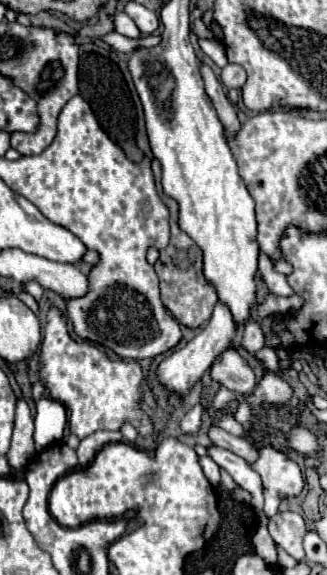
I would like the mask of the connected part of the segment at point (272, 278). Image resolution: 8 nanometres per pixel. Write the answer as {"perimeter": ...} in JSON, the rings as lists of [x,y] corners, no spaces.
{"perimeter":[[[262,252],[262,254],[260,254],[260,272],[262,272],[262,276],[264,276],[270,292],[272,292],[272,294],[278,294],[278,296],[292,296],[294,290],[288,286],[286,276],[274,272],[272,266],[274,266],[272,260],[268,260],[268,256],[264,256],[264,252]]]}

